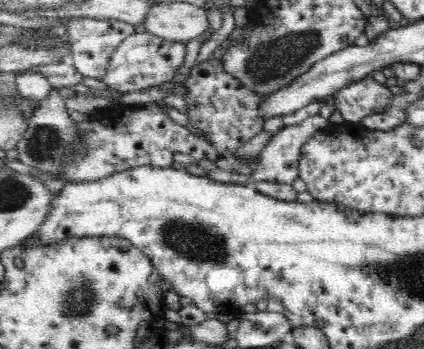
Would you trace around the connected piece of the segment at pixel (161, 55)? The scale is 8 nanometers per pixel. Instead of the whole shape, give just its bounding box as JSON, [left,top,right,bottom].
[98,32,186,94]

